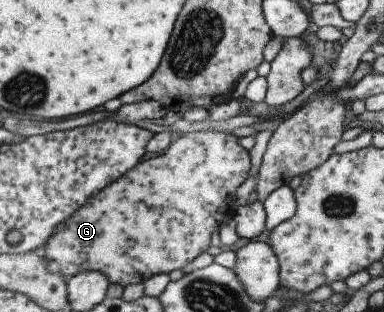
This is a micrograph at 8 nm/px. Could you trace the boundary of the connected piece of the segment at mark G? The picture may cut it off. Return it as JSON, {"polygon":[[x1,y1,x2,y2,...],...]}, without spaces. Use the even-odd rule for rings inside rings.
{"polygon":[[197,131,188,132,182,136,176,137,171,141,162,153,150,159,138,162,134,167,125,171,118,179,111,181,106,187,99,189,93,193,86,201,68,216,58,227,54,230,48,240,40,247,43,251,43,257,46,262,46,269,53,274,60,274,62,277,70,277,77,273,93,271,101,273,109,283,116,283,120,287,130,285,130,283,143,283,152,275,158,273,170,273,173,269,182,269,186,263,190,263,194,257,200,255,208,249,210,241,210,233,218,229,222,221,226,221,226,217,220,214,220,211,226,211,224,207,224,198,227,195,234,195,234,191,246,179,248,169,250,169,250,160,248,151,244,150,236,140,234,135,225,134,222,131]]}

